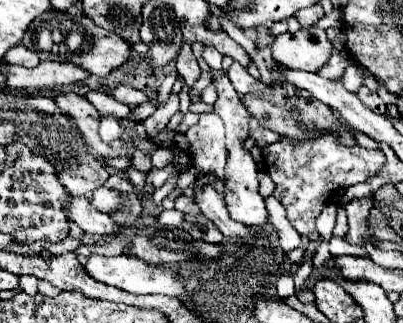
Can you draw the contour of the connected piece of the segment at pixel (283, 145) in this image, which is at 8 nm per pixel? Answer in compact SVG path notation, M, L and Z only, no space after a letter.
M324 135L314 143L298 143L296 139L284 137L274 145L266 145L262 153L266 161L266 171L276 183L274 197L280 199L280 203L284 205L286 217L292 223L292 227L300 235L306 235L310 241L320 239L316 229L310 229L310 225L314 225L316 217L320 215L320 205L324 205L326 199L330 199L336 189L346 189L366 181L386 161L382 151L368 151L362 147L342 147L338 139L334 139L334 135Z

